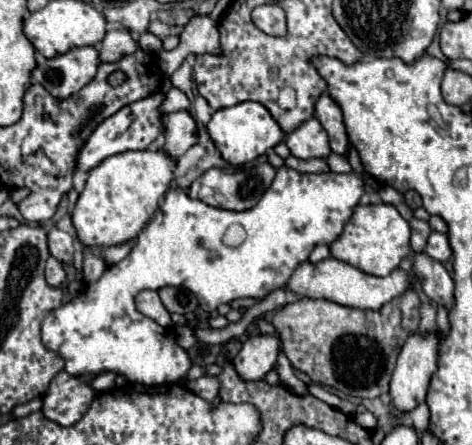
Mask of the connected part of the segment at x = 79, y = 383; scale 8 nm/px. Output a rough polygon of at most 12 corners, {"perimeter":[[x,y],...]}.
{"perimeter":[[62,371],[44,395],[46,419],[68,427],[98,391]]}

